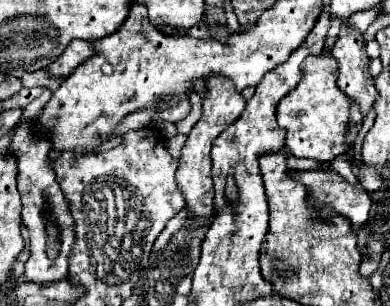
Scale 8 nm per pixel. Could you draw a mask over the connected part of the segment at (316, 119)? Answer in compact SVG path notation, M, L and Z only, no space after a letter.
M328 59L328 67L304 67L304 75L294 91L290 91L276 109L276 119L286 129L286 147L294 157L312 157L330 161L346 153L362 127L362 113L348 95L336 87L336 59Z

